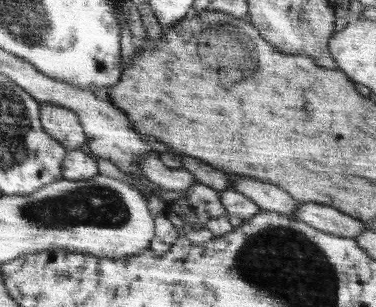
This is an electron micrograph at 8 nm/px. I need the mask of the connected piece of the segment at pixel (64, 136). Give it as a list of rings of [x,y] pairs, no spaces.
[[[44,103],[42,108],[43,130],[63,144],[67,151],[80,150],[87,136],[79,122],[79,115],[67,107],[51,103]]]

